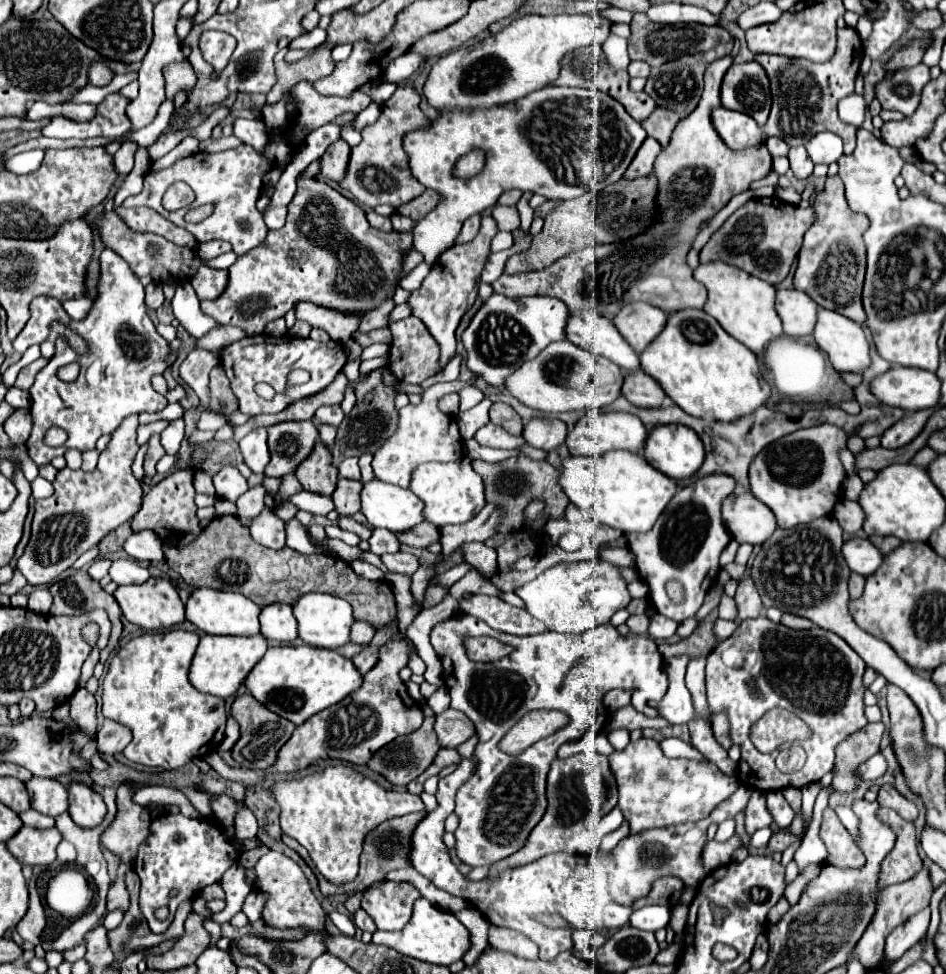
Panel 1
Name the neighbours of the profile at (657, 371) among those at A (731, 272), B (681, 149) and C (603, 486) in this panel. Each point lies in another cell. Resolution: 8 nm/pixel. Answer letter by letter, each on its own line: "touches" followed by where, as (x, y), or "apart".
A: touches (726, 331)
B: touches (686, 308)
C: apart

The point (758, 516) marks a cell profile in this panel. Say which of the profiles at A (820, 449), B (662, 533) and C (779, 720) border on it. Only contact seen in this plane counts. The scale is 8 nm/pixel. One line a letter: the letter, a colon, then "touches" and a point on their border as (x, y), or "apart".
A: touches (767, 506)
B: touches (722, 516)
C: apart

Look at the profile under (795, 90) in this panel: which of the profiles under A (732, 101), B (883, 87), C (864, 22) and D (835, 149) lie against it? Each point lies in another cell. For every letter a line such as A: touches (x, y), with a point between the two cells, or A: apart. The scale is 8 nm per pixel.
A: touches (769, 88)
B: apart
C: touches (858, 35)
D: touches (834, 133)

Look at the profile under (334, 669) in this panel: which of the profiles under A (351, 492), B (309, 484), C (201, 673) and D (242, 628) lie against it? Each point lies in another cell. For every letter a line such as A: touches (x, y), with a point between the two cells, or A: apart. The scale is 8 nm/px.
A: apart
B: apart
C: touches (256, 664)
D: apart

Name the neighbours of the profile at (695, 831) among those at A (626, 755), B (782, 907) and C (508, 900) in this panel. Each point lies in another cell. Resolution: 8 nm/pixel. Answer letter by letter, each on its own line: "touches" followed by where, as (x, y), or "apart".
A: touches (666, 827)
B: apart
C: touches (603, 866)

